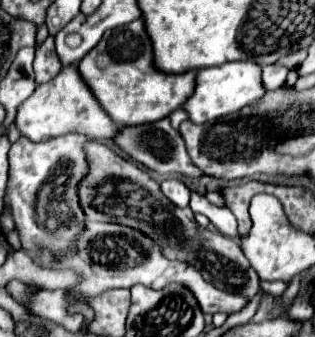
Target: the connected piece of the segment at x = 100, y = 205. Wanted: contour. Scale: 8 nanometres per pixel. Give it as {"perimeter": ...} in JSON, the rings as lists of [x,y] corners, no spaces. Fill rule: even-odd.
{"perimeter":[[[90,141],[84,149],[88,153],[90,173],[80,183],[80,201],[90,221],[128,225],[152,237],[152,241],[156,241],[160,249],[164,249],[164,255],[176,261],[196,265],[196,271],[200,271],[200,275],[206,281],[210,281],[214,287],[222,291],[240,293],[250,299],[260,291],[258,275],[248,265],[248,259],[244,257],[240,245],[234,239],[196,225],[190,207],[180,209],[172,205],[160,191],[158,181],[152,179],[148,171],[116,155],[110,147],[102,145],[100,141]]]}

